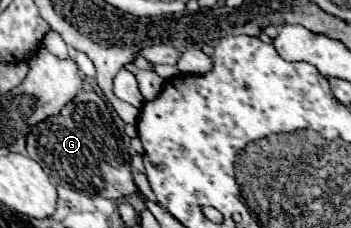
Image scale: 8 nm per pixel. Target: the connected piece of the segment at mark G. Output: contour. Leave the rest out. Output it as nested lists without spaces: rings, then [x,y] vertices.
[[[95,92],[77,94],[59,116],[47,118],[33,126],[27,136],[29,156],[61,186],[69,186],[85,196],[103,196],[119,200],[137,194],[131,176],[129,150],[111,118],[111,112]]]

